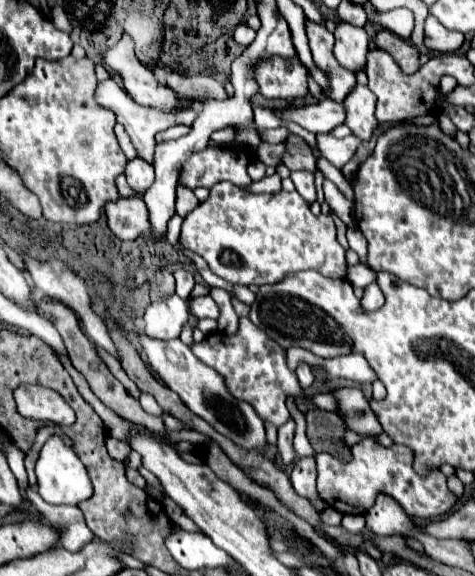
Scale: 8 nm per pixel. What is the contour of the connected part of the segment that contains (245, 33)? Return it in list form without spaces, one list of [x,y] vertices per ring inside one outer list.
[[[241,22],[241,24],[237,26],[237,30],[233,32],[233,38],[235,38],[241,46],[249,46],[249,44],[253,42],[253,38],[255,38],[255,30],[249,28],[245,22]]]

